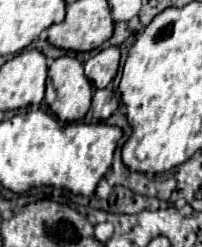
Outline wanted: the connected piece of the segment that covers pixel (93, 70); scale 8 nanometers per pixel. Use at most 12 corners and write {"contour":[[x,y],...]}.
{"contour":[[107,47],[85,63],[95,89],[107,87],[119,69],[119,47]]}

